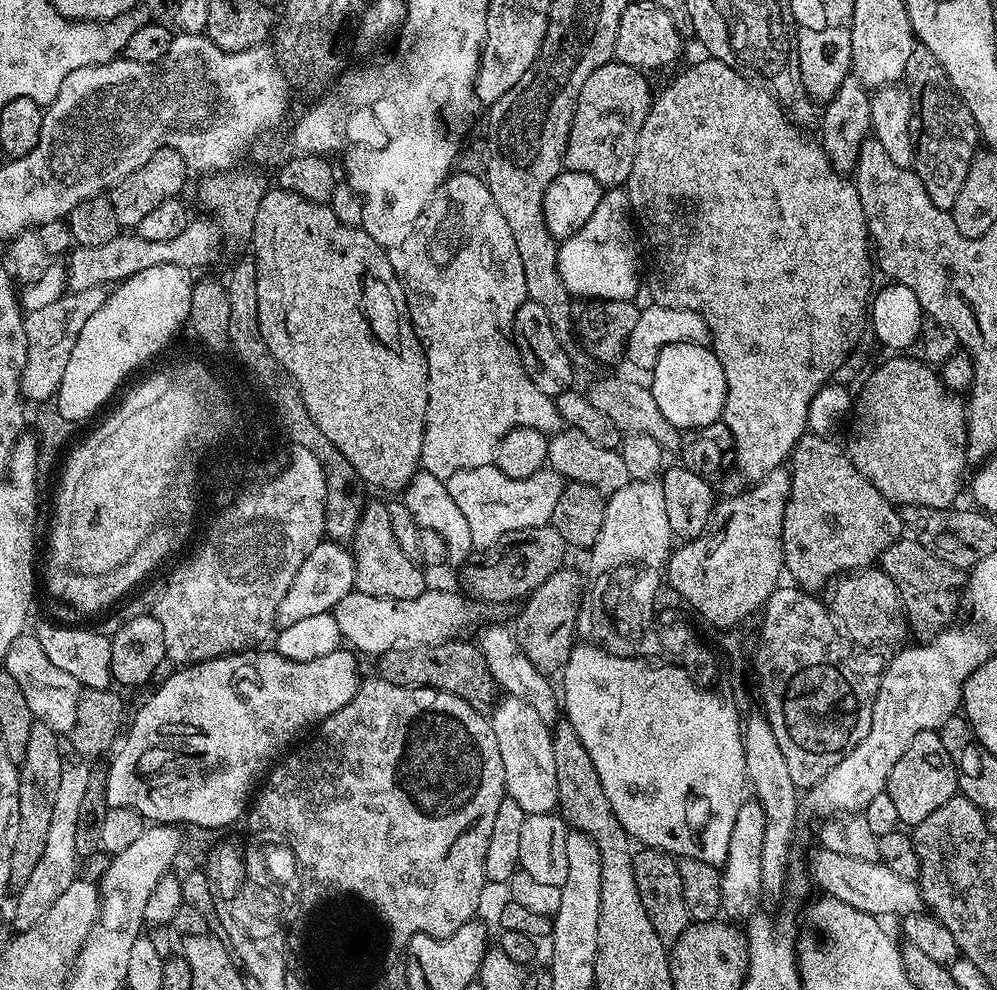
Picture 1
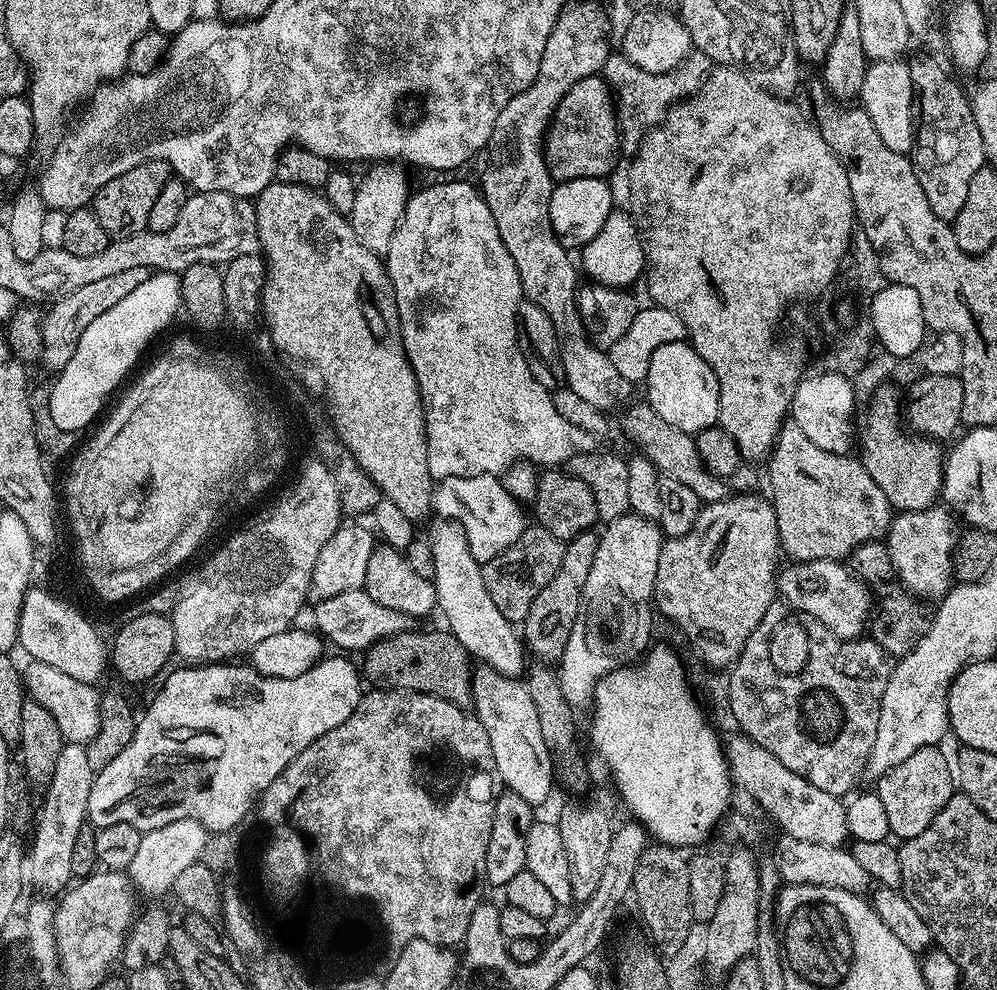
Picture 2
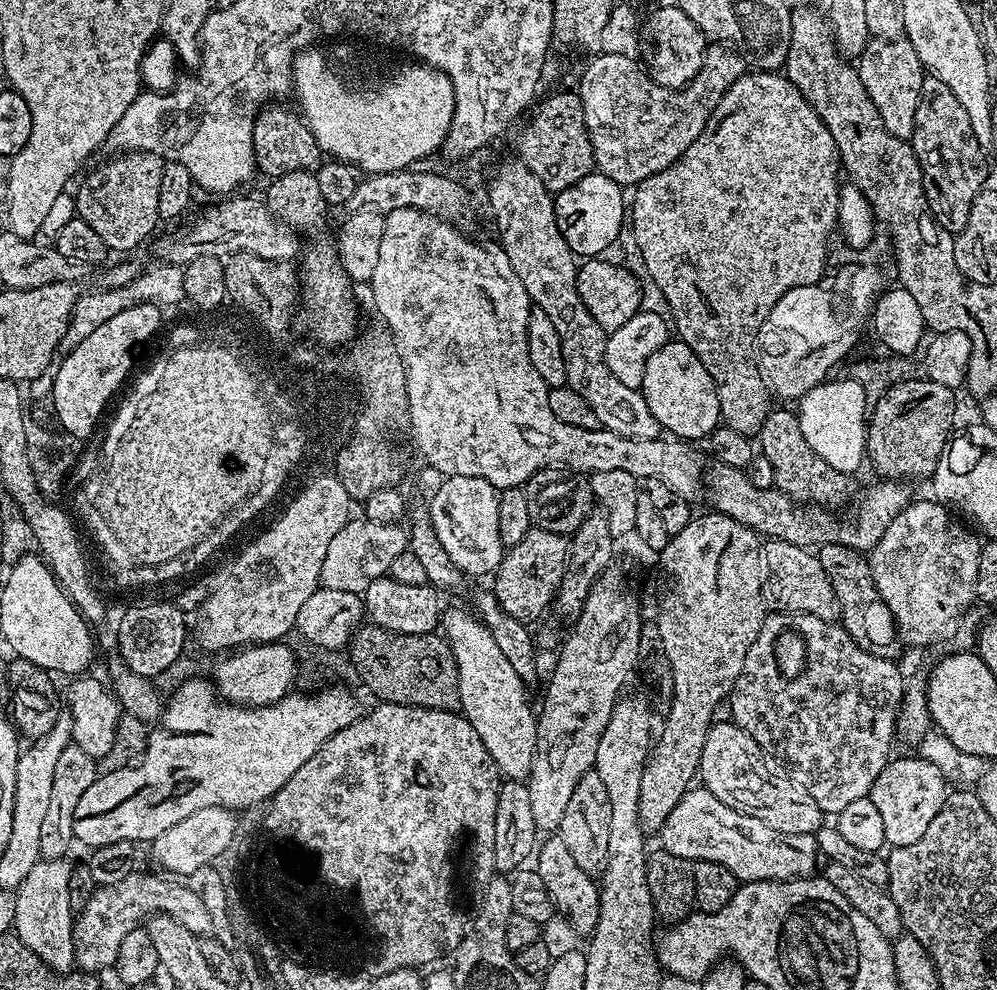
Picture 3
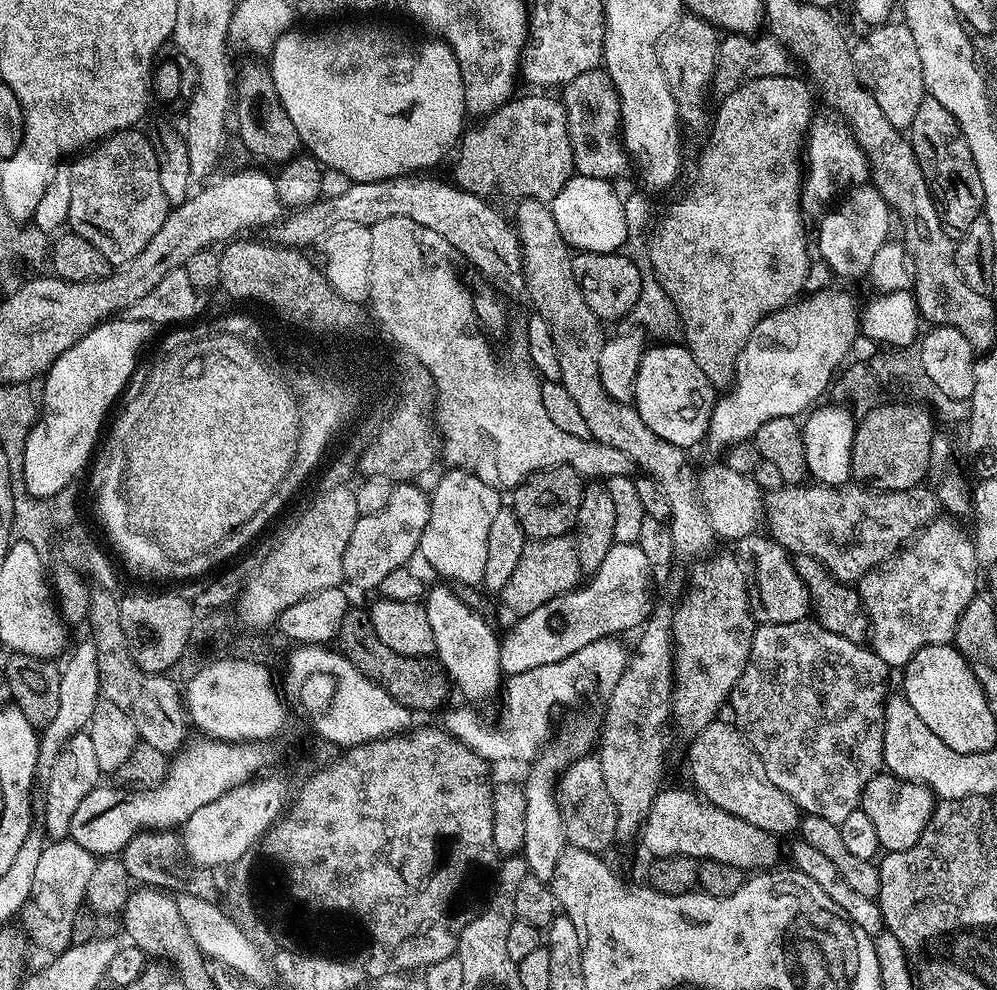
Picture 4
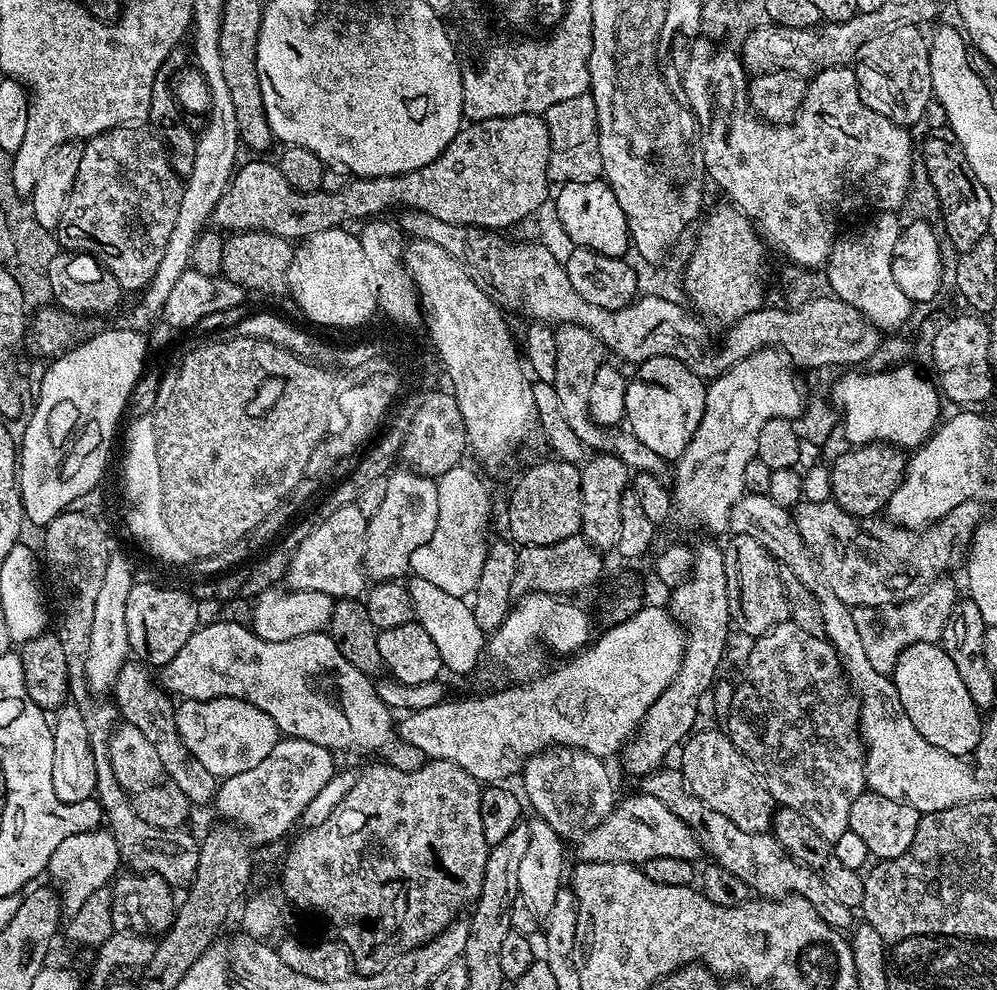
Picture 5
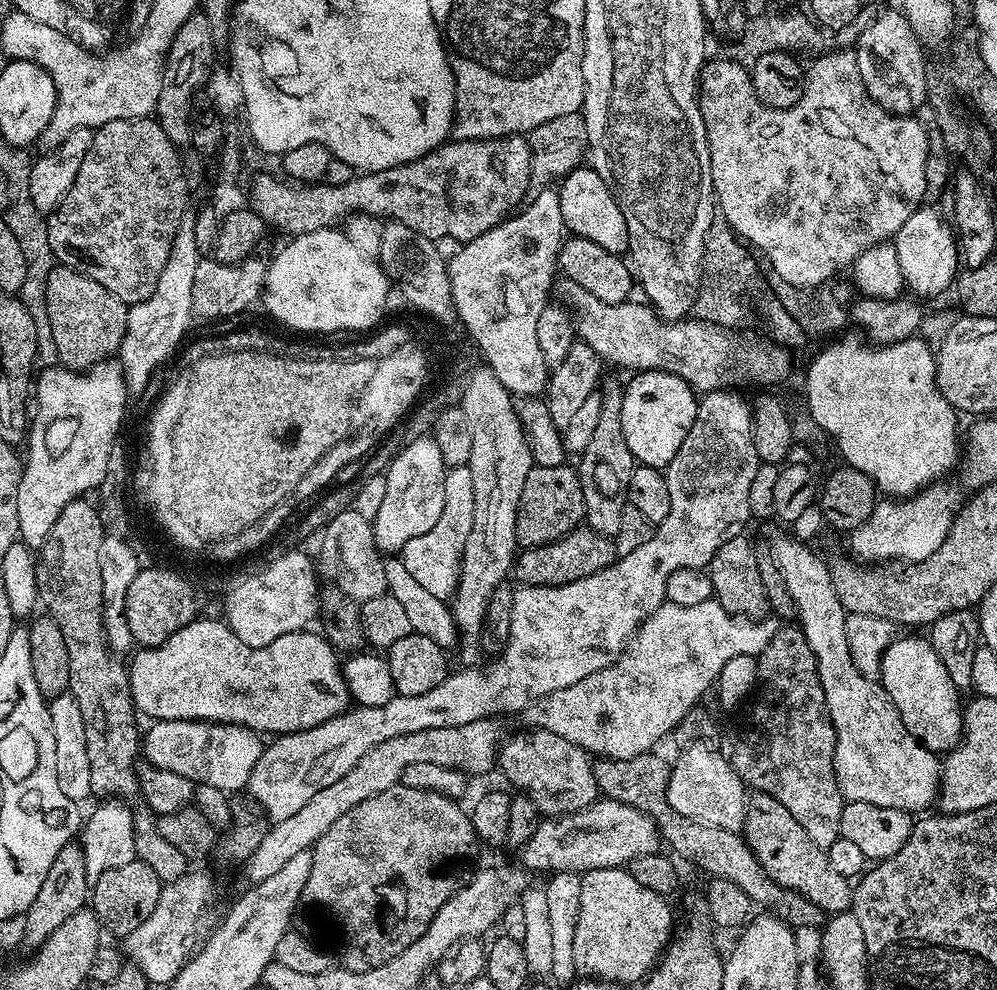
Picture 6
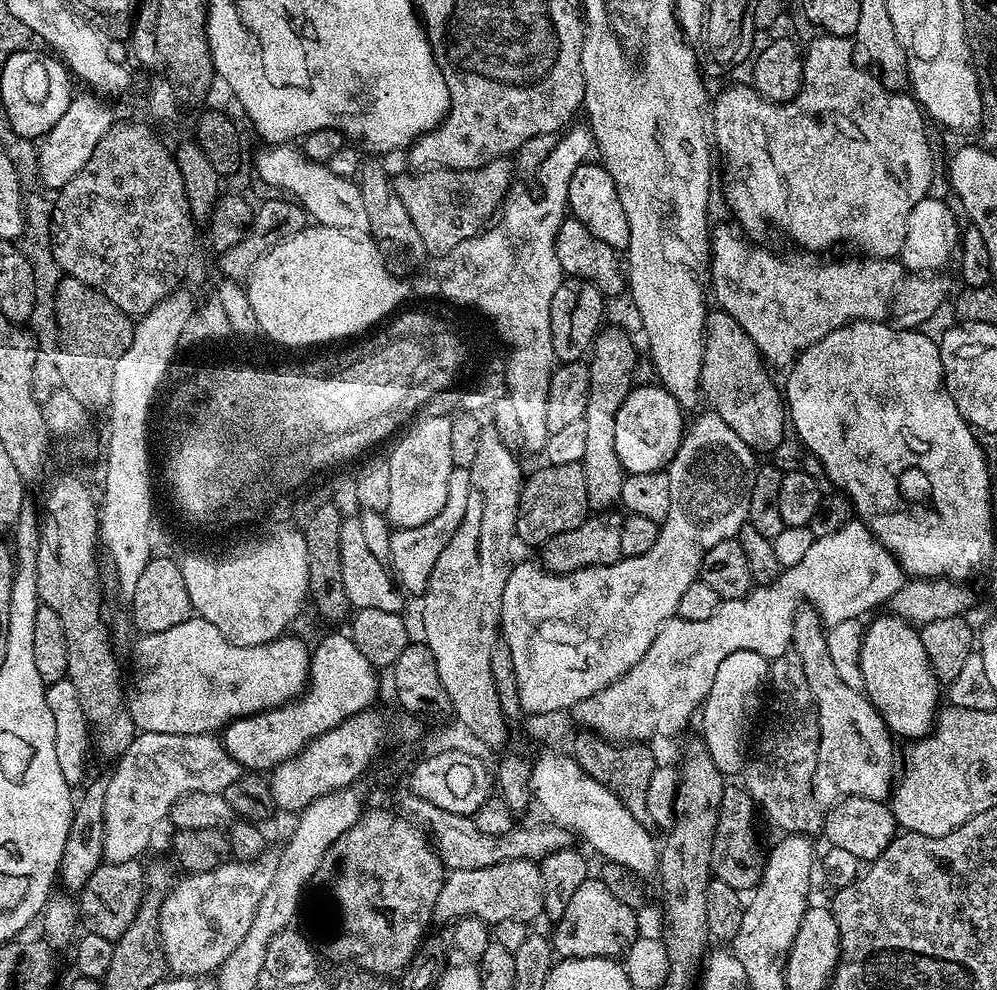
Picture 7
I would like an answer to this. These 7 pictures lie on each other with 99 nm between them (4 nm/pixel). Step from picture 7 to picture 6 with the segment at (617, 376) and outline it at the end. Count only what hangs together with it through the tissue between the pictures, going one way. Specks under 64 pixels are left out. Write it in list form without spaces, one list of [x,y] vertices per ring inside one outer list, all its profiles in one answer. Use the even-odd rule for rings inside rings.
[[[607,380],[602,384],[602,411],[598,417],[598,427],[594,430],[592,441],[587,444],[586,450],[579,453],[578,471],[587,527],[603,536],[615,538],[618,526],[622,526],[622,510],[628,504],[630,474],[637,463],[632,459],[630,446],[626,446],[626,434],[622,434],[624,388],[616,380]]]

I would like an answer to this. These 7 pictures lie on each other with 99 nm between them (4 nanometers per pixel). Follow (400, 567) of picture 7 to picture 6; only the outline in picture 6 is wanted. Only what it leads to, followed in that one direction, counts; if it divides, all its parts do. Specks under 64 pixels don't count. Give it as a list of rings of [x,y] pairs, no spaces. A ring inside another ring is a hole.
[[[465,466],[448,468],[444,473],[444,485],[446,486],[446,506],[442,506],[442,515],[438,517],[437,524],[427,534],[406,542],[406,546],[398,553],[398,559],[403,562],[406,571],[423,589],[434,594],[434,598],[448,602],[456,592],[456,583],[460,581],[462,554],[466,550],[466,538],[470,538],[470,526],[474,523],[474,482],[470,478],[470,470]]]

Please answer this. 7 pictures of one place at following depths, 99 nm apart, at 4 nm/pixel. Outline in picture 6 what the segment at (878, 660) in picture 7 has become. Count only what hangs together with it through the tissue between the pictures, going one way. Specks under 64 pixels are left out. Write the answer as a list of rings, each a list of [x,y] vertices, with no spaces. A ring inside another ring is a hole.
[[[901,635],[899,638],[893,640],[891,646],[882,654],[882,666],[880,667],[878,682],[884,687],[886,694],[894,702],[894,706],[898,710],[898,714],[906,726],[906,730],[910,730],[910,734],[915,738],[915,740],[919,742],[923,748],[928,748],[934,753],[947,754],[954,751],[954,749],[960,745],[960,738],[964,735],[964,708],[962,707],[962,700],[960,704],[960,696],[962,696],[961,689],[954,686],[954,682],[950,678],[946,666],[942,666],[942,658],[938,658],[938,654],[934,650],[931,639],[924,637],[923,640],[920,636],[903,636],[904,635]]]

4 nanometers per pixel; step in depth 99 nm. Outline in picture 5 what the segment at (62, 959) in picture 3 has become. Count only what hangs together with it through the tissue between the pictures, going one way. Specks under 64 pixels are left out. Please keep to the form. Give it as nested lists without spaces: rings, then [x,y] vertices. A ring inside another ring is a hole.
[[[93,830],[66,838],[66,842],[62,842],[58,850],[54,850],[46,872],[47,875],[52,875],[51,883],[58,893],[61,909],[69,917],[73,917],[78,914],[78,910],[82,910],[82,902],[86,902],[86,898],[90,898],[94,890],[105,887],[121,868],[118,842],[111,831]]]

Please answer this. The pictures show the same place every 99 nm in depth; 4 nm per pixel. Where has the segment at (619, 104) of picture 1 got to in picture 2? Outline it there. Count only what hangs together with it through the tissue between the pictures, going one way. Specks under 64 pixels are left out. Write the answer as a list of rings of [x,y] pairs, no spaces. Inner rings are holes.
[[[603,75],[582,78],[570,90],[566,98],[558,102],[548,135],[544,137],[544,161],[553,181],[574,178],[608,178],[616,159],[622,156],[622,137],[616,123],[614,97]]]

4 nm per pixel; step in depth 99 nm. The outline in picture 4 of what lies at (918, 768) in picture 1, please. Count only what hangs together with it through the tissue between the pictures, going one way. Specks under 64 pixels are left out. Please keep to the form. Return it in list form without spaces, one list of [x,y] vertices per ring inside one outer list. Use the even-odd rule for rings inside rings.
[[[877,774],[866,782],[860,795],[859,811],[874,822],[874,831],[878,834],[878,842],[885,853],[910,850],[914,842],[926,830],[932,817],[934,797],[932,791],[924,784],[915,784],[909,780],[899,780],[891,774]]]

